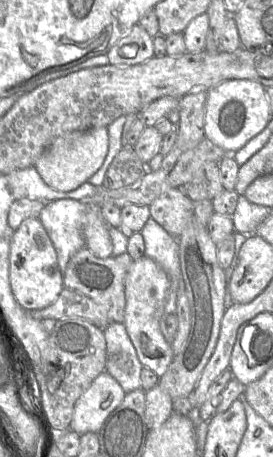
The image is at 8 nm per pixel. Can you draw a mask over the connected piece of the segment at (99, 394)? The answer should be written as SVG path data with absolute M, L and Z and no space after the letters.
M102 372L76 402L70 430L80 436L87 432L98 433L125 395L118 381L108 372Z

